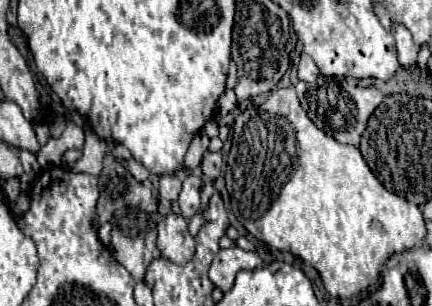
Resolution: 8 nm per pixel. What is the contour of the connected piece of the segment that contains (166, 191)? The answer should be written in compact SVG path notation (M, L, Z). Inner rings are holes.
M165 175L159 179L159 195L163 199L175 201L179 197L179 191L181 191L181 181L177 179L177 175Z

